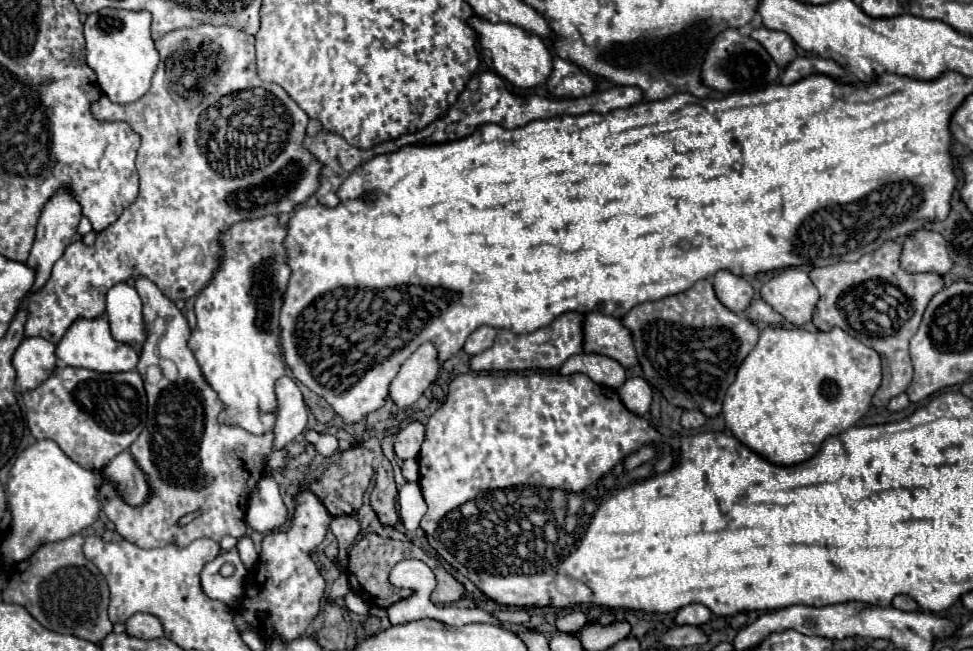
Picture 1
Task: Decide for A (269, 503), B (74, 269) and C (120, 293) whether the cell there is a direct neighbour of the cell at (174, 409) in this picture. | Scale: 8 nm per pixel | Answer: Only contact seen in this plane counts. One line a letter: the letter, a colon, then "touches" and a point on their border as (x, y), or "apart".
A: touches (248, 498)
B: touches (156, 287)
C: touches (142, 313)

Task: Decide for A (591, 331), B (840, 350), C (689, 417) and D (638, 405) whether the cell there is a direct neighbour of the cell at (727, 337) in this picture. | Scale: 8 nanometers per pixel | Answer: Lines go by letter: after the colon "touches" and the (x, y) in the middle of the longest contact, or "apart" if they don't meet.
A: touches (632, 340)
B: touches (738, 369)
C: touches (698, 409)
D: touches (648, 383)

